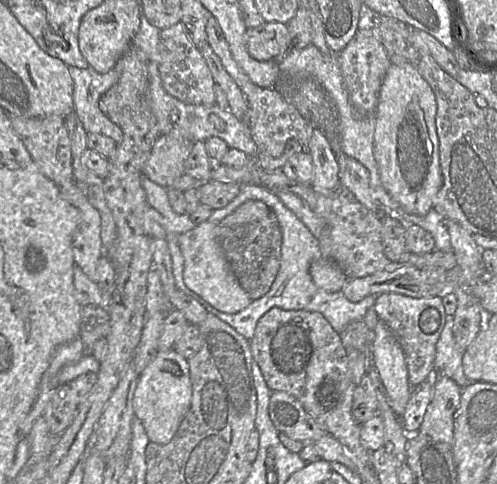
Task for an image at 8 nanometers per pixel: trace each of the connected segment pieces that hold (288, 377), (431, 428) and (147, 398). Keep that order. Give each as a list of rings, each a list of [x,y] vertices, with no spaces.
[[[271,308],[258,321],[255,334],[249,340],[253,361],[259,366],[268,388],[294,396],[305,411],[329,435],[337,439],[358,461],[372,463],[372,454],[360,442],[360,424],[352,414],[355,383],[349,367],[347,350],[341,337],[325,317],[306,310]]]
[[[434,373],[433,394],[419,433],[435,441],[452,444],[454,441],[454,414],[459,407],[462,387],[452,378]]]
[[[159,350],[138,377],[133,395],[133,410],[149,440],[158,444],[167,444],[172,440],[187,414],[191,399],[192,384],[187,359],[175,350]]]

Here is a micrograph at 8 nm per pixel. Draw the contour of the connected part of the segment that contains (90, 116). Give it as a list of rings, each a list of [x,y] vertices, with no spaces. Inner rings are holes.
[[[68,66],[73,80],[74,111],[87,133],[99,133],[112,138],[117,144],[123,139],[121,128],[99,108],[99,100],[118,81],[118,73],[110,70],[101,74],[92,67]]]

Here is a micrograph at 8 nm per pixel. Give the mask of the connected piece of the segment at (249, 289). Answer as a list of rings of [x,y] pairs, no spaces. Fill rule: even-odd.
[[[248,200],[216,224],[215,237],[233,274],[251,300],[263,297],[271,288],[281,260],[282,235],[274,211],[260,200]]]

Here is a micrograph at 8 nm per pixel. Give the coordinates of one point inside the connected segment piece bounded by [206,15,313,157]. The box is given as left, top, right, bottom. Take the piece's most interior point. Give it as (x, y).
(272, 120)

